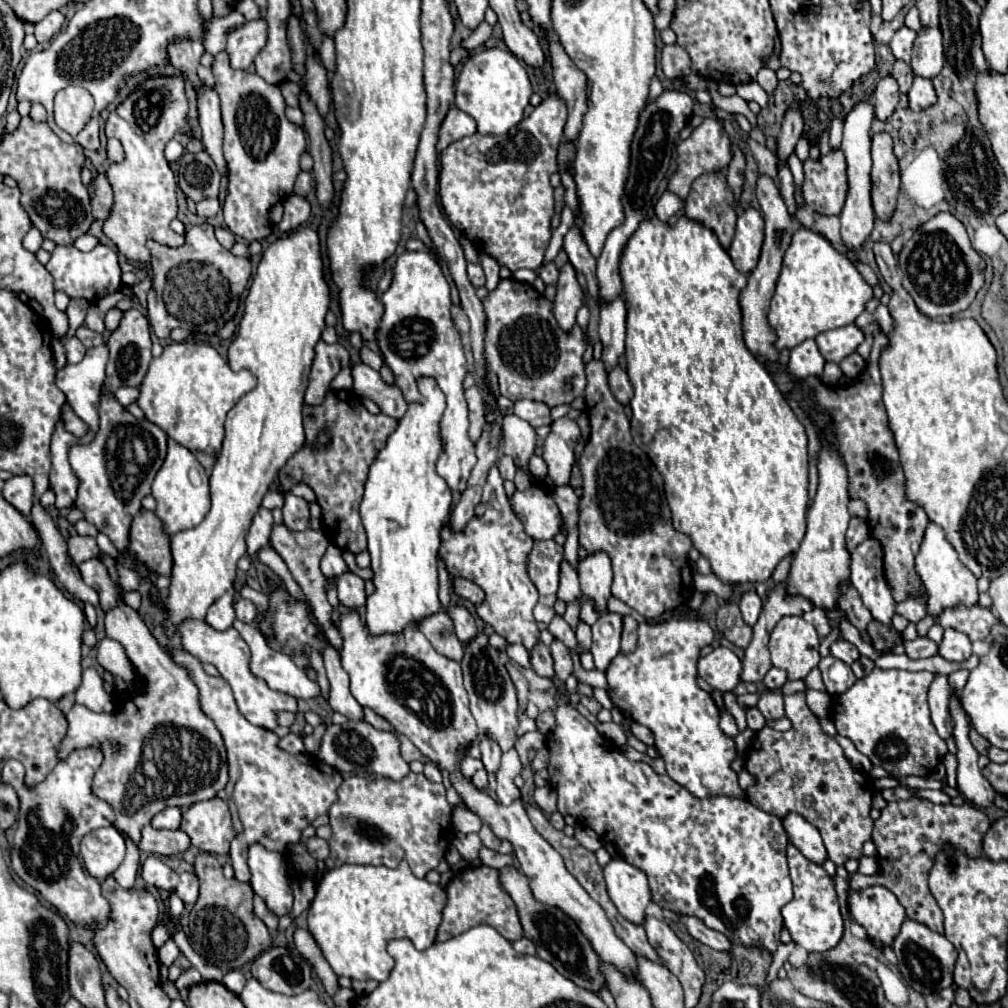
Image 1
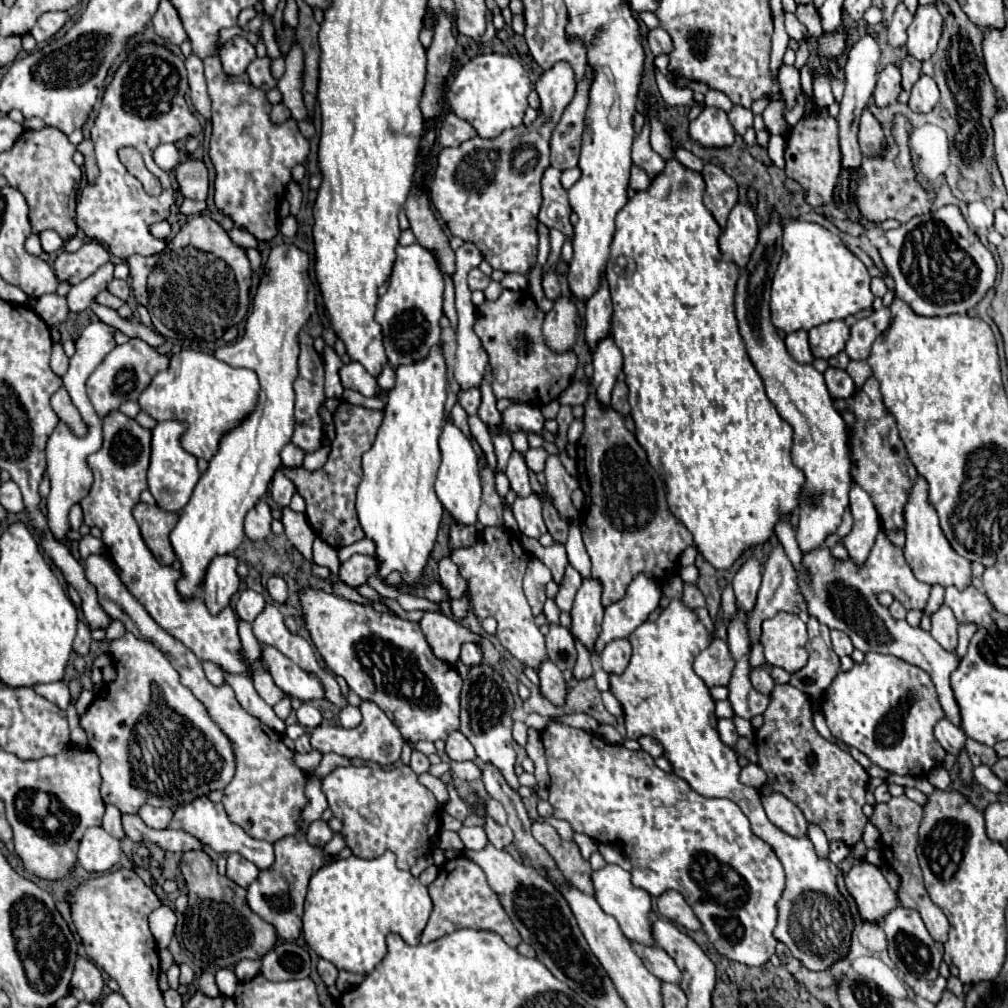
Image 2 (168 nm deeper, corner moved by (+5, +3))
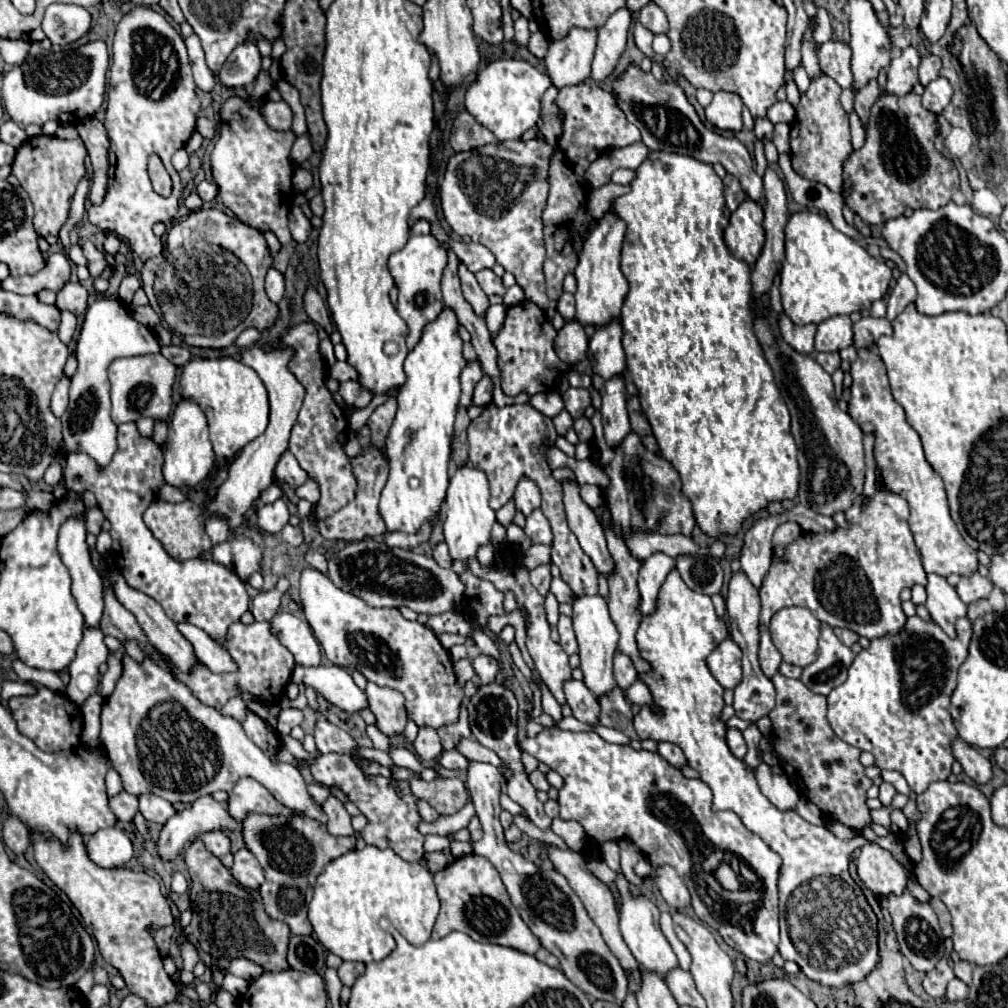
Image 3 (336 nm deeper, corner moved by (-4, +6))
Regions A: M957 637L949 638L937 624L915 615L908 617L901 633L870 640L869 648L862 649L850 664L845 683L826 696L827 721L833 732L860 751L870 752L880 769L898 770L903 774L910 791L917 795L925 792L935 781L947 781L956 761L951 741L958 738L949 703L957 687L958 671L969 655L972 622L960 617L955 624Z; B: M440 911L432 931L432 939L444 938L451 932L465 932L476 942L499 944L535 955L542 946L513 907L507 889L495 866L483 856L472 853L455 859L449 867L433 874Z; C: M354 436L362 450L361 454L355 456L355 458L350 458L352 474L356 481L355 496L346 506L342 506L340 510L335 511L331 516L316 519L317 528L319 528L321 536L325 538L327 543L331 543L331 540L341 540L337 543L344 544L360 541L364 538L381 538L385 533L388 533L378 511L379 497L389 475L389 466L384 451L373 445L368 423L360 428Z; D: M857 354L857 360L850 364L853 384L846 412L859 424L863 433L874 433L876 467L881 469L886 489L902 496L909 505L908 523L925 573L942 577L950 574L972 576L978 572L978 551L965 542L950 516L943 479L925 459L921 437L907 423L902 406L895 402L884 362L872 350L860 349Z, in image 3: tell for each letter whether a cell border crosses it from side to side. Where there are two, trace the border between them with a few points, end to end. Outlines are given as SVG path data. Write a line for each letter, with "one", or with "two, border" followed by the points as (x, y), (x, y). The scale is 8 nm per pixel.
A: one
B: one
C: one
D: one

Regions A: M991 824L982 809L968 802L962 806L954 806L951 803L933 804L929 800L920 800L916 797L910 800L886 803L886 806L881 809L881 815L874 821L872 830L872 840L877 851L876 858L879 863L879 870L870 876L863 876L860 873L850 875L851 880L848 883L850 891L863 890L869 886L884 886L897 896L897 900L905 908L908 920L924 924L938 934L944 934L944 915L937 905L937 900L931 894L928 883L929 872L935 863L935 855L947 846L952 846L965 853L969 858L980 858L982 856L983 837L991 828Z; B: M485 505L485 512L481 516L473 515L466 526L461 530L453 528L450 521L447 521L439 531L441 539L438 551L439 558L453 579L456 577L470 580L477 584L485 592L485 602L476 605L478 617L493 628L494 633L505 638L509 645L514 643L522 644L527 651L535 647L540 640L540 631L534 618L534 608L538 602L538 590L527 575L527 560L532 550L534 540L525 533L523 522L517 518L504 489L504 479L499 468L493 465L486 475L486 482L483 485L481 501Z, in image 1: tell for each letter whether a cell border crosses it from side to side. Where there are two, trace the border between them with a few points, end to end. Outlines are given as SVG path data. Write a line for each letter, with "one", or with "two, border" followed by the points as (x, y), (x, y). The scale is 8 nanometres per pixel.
A: one
B: one

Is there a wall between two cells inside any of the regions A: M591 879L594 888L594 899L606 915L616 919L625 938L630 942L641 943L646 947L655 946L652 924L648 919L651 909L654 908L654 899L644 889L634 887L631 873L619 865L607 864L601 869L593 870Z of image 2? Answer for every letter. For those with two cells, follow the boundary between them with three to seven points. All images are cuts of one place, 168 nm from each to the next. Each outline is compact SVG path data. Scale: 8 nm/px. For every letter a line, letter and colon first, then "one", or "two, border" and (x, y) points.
A: one

